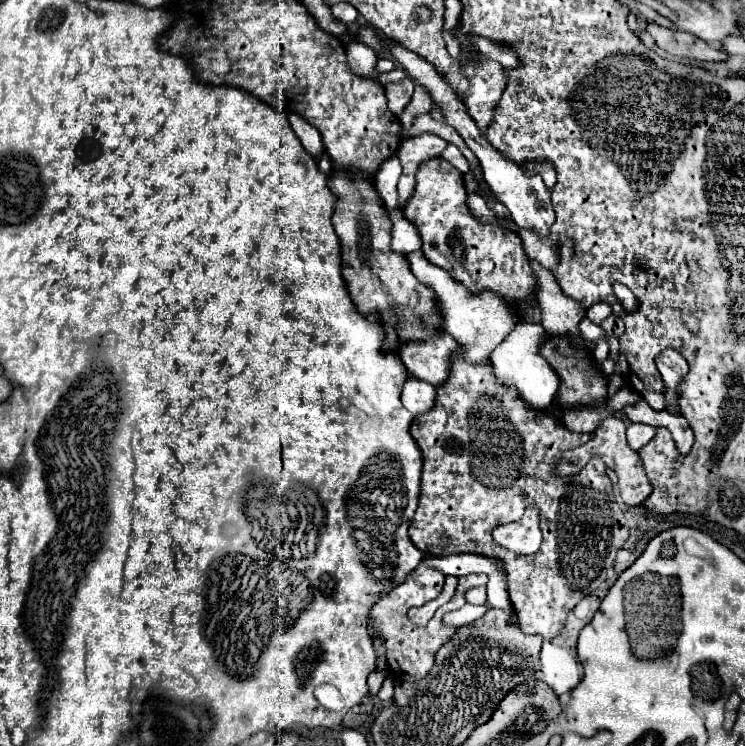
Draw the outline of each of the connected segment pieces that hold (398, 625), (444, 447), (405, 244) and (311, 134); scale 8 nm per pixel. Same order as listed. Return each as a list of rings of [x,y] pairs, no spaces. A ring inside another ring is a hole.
[[[424,562],[408,576],[408,580],[404,580],[404,584],[396,586],[388,596],[380,598],[372,610],[370,610],[370,618],[376,622],[376,630],[380,634],[384,634],[386,638],[386,656],[388,656],[388,672],[392,674],[394,680],[402,680],[402,682],[414,682],[414,680],[420,680],[424,676],[428,676],[428,672],[432,670],[432,666],[436,664],[436,652],[446,644],[446,640],[454,638],[456,636],[456,628],[454,626],[446,626],[442,622],[442,616],[446,612],[452,612],[456,608],[462,608],[466,604],[466,590],[470,588],[476,588],[476,586],[486,586],[488,582],[488,576],[486,574],[468,574],[464,578],[460,578],[458,582],[458,588],[452,596],[452,600],[448,604],[444,604],[438,612],[436,612],[436,618],[430,620],[428,626],[414,626],[406,612],[408,608],[412,606],[422,606],[424,602],[436,598],[442,588],[444,588],[444,574],[440,570],[434,570],[434,568],[428,568]]]
[[[460,350],[452,356],[450,378],[438,388],[434,408],[428,414],[414,418],[410,434],[416,440],[424,460],[420,504],[408,530],[410,540],[428,556],[468,552],[500,558],[508,572],[510,600],[514,610],[518,612],[520,630],[524,634],[540,634],[542,638],[554,638],[556,634],[560,634],[568,612],[592,588],[600,586],[604,570],[614,564],[616,552],[624,546],[624,540],[630,532],[622,508],[614,500],[612,484],[600,458],[596,458],[596,466],[586,464],[580,474],[556,474],[556,466],[562,454],[568,448],[586,444],[592,436],[572,434],[562,424],[558,424],[554,416],[548,416],[542,410],[528,408],[516,396],[516,392],[494,382],[490,364],[472,366],[462,360]],[[484,402],[500,402],[496,404],[496,410],[492,410],[498,412],[498,416],[484,418]],[[528,506],[536,506],[540,510],[540,530],[544,540],[536,556],[514,556],[492,540],[492,530],[494,526],[520,520]]]
[[[388,210],[388,218],[392,222],[390,228],[392,250],[400,254],[410,254],[414,250],[420,250],[420,234],[416,232],[416,226],[404,220],[404,214],[400,210]]]
[[[290,114],[288,122],[290,122],[292,130],[296,132],[296,136],[302,140],[302,146],[306,148],[306,152],[312,154],[312,156],[320,156],[322,150],[324,150],[320,132],[316,128],[312,128],[302,116],[296,116],[296,114]]]

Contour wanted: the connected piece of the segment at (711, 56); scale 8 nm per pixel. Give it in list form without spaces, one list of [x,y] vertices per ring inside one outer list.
[[[650,24],[646,30],[656,40],[656,44],[674,58],[688,58],[688,60],[698,60],[698,62],[726,62],[728,60],[728,54],[724,50],[714,48],[708,42],[688,32],[668,30],[658,24]]]

